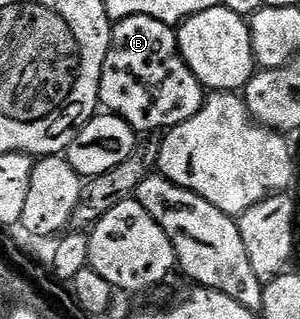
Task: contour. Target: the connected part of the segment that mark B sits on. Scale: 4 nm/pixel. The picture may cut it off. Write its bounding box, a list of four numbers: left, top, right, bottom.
[100,16,206,132]

